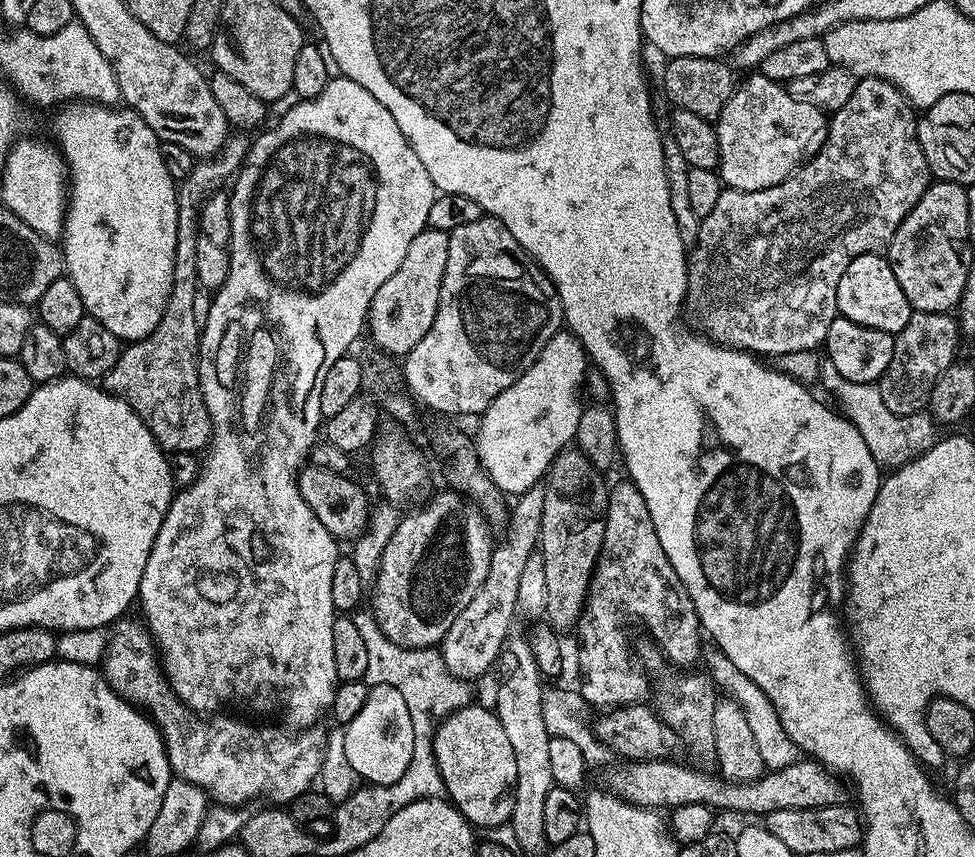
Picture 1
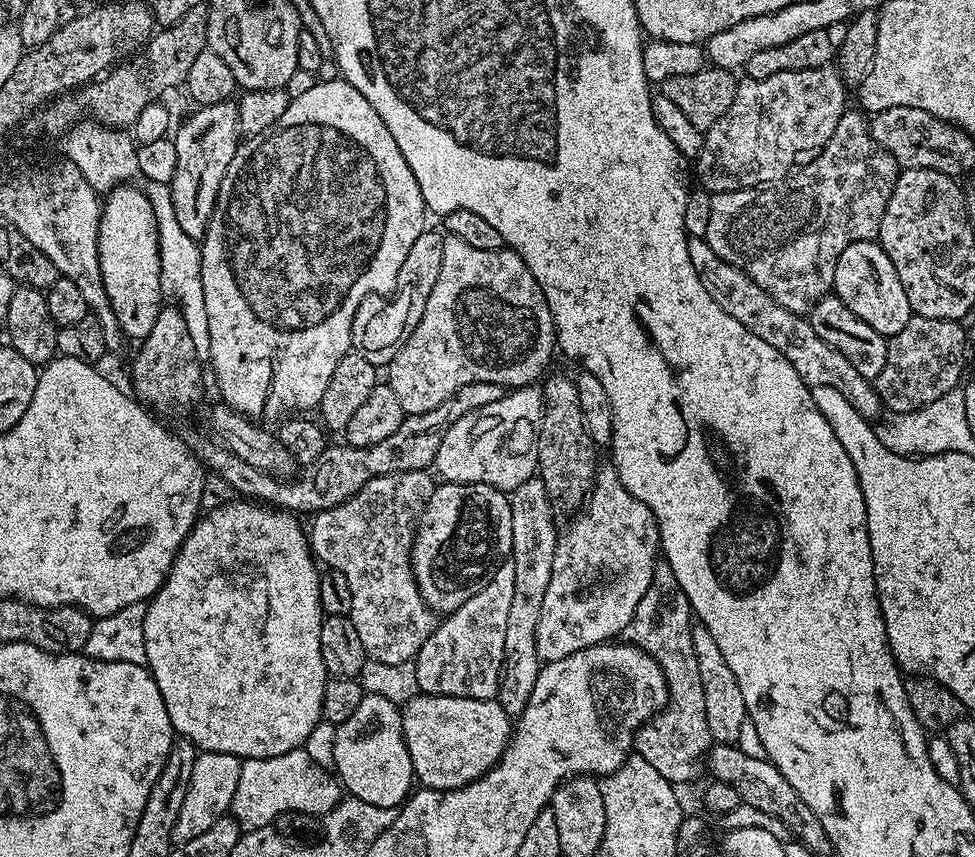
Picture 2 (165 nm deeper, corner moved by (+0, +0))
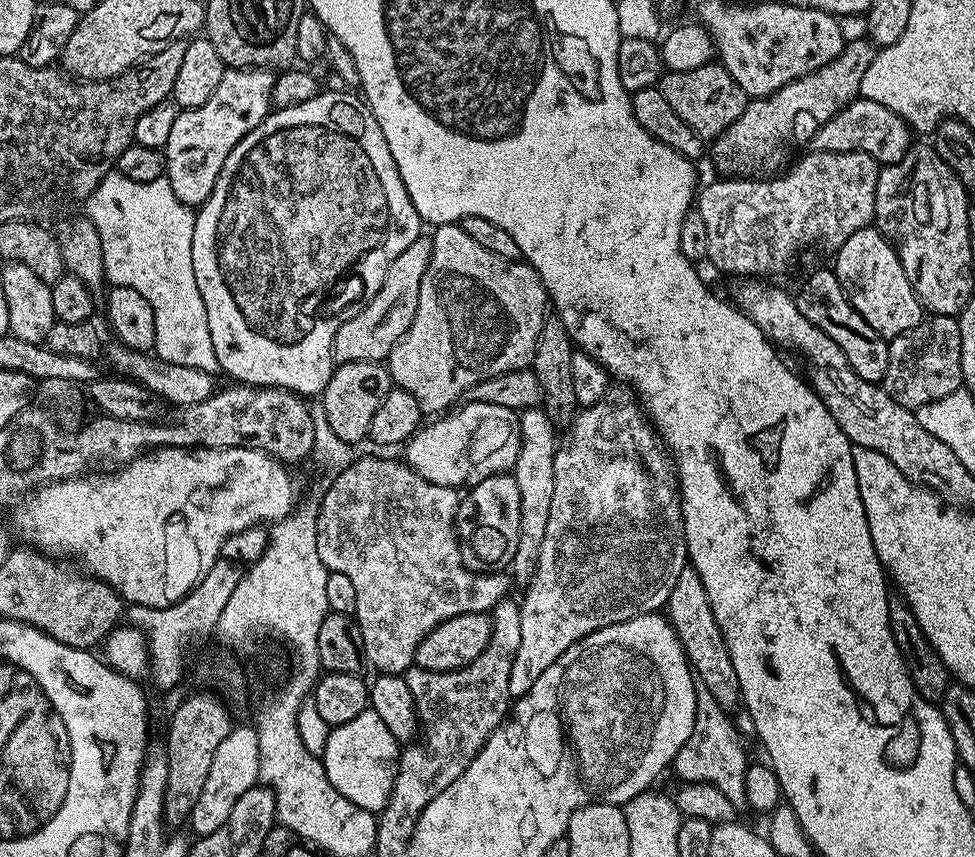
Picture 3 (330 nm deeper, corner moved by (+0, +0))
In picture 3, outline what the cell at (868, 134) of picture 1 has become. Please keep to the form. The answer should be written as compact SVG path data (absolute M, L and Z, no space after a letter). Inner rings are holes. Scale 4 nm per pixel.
M812 150L809 153L792 169L781 171L775 178L716 178L720 180L699 189L698 210L702 214L702 222L706 222L710 238L710 264L737 278L762 278L766 272L782 271L795 258L799 248L821 240L829 250L838 249L850 234L869 227L875 221L881 169L878 161L865 152Z

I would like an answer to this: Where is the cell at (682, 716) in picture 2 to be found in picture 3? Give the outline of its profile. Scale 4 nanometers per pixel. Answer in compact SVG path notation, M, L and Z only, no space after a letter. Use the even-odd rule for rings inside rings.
M699 682L694 686L696 709L694 710L694 730L682 750L678 750L674 761L674 769L681 776L684 784L709 783L726 794L737 810L746 805L746 770L750 757L744 753L745 741L736 729L729 709L718 706L718 702L706 686Z

